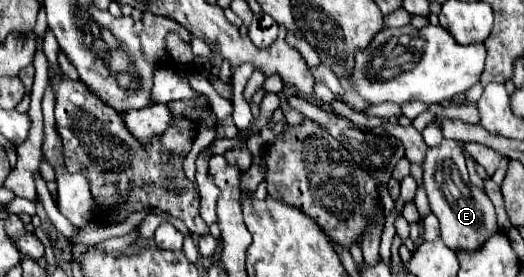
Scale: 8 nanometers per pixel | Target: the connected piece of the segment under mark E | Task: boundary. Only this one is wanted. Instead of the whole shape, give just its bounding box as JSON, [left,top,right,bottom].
[423,140,499,254]

